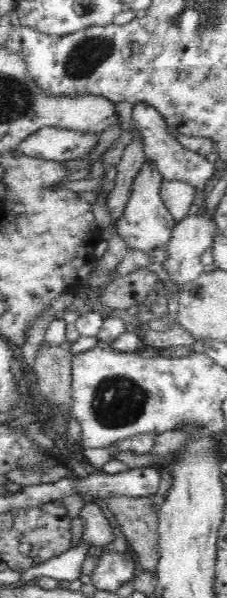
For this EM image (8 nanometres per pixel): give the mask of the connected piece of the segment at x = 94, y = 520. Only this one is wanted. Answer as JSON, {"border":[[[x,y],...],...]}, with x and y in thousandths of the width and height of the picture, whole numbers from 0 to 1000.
{"border":[[[383,834],[348,861],[370,871],[370,891],[357,903],[383,911],[454,913],[507,903],[480,870],[458,863],[449,849]]]}

